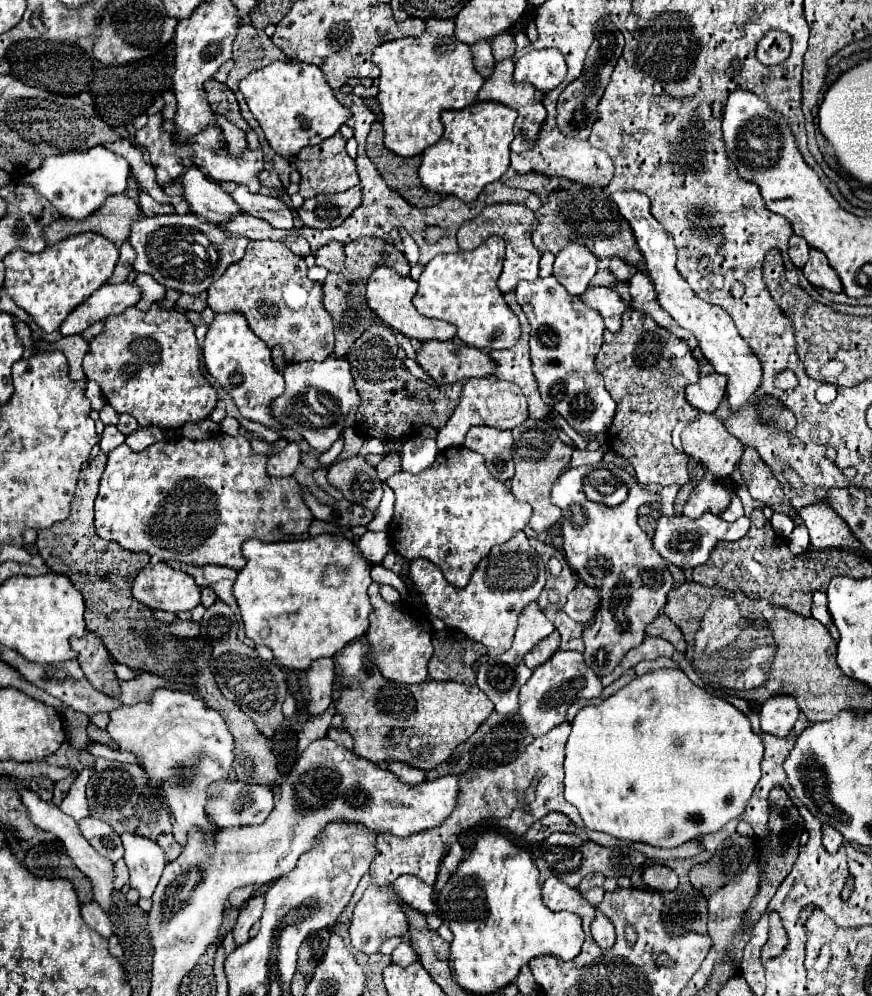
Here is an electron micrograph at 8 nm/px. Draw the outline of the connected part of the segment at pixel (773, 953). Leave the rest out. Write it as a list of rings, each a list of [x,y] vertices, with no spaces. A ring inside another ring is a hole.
[[[770,914],[770,936],[762,948],[762,964],[780,956],[786,950],[786,944],[788,944],[788,936],[786,936],[786,930],[782,928],[780,918],[776,914]]]

